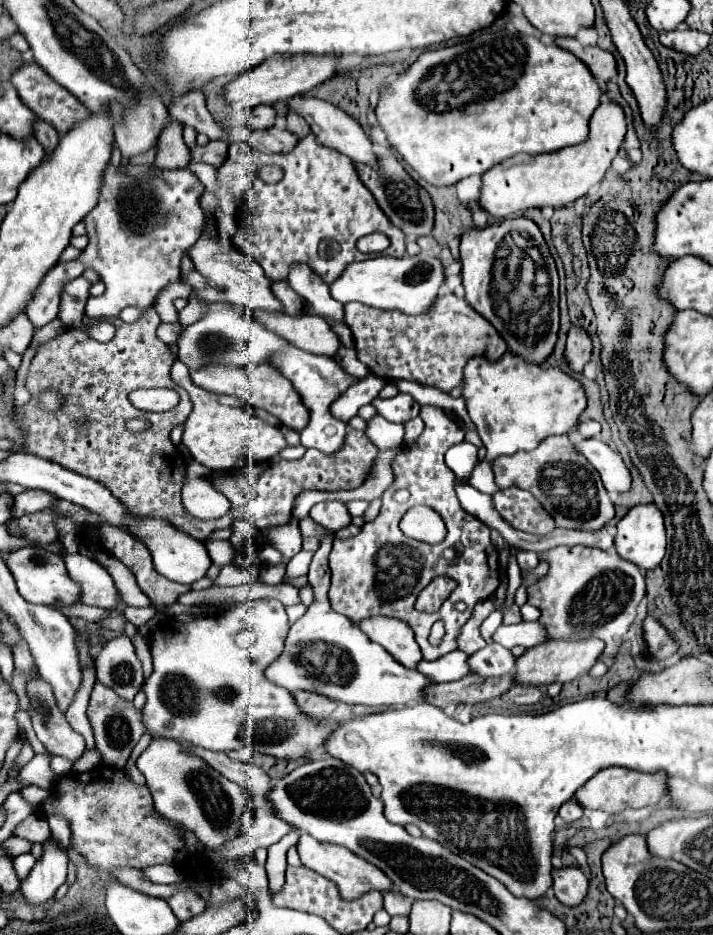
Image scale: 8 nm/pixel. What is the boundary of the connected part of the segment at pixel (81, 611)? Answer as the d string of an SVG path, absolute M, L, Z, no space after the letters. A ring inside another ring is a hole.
M73 603L69 607L59 607L59 611L67 617L81 617L85 621L99 621L103 619L109 611L107 609L101 609L101 607L89 607L89 605L83 605L83 603Z

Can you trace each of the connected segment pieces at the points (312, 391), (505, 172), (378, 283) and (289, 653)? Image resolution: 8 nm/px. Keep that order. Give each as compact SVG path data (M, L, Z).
M211 303L199 321L187 325L181 331L177 339L177 347L179 347L179 361L183 361L189 369L199 369L211 363L229 365L229 367L257 367L269 363L285 379L293 383L295 391L303 399L303 405L309 409L309 423L301 431L301 445L307 449L311 447L319 449L321 453L327 455L343 447L347 424L333 417L329 407L343 391L347 391L351 385L359 383L361 379L349 375L331 357L313 355L303 349L297 349L287 339L265 329L265 325L253 315L251 309L231 303Z
M603 101L591 117L591 133L587 141L571 145L563 151L555 151L551 155L515 155L483 173L479 205L493 217L505 219L529 207L561 207L577 201L603 179L603 173L611 165L611 159L623 145L625 129L627 123L623 109L615 103Z
M419 253L415 257L387 257L387 255L377 255L373 259L365 261L355 261L345 267L341 277L337 277L329 285L329 293L335 301L339 303L349 303L357 301L367 307L379 307L383 311L401 311L407 315L419 315L435 303L435 295L439 285L445 281L445 271L443 265L437 257Z
M325 537L321 547L313 555L309 567L309 583L313 585L315 603L307 609L307 613L293 623L283 653L265 669L265 677L287 691L313 691L323 697L343 701L343 703L359 703L359 705L407 705L409 701L423 699L423 687L431 681L415 669L407 669L397 663L383 647L367 639L367 635L345 615L339 615L331 609L327 591L329 591L329 551L333 537Z

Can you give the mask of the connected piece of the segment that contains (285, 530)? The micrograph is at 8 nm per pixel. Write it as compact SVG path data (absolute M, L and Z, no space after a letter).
M291 519L291 523L283 527L273 527L271 531L263 531L263 537L267 543L279 549L287 559L291 559L295 553L301 551L301 533L297 519Z

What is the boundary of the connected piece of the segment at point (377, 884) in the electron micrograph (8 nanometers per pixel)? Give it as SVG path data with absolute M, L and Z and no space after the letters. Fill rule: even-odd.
M301 833L299 841L297 841L297 853L301 857L301 863L313 871L317 871L319 875L331 879L337 883L339 891L343 891L343 895L347 895L347 899L355 899L355 895L363 895L363 891L367 889L391 889L393 883L387 879L387 875L383 875L383 871L379 871L379 867L367 863L365 859L359 859L359 855L347 851L341 845L335 843L319 843L317 839L313 839L307 833Z

